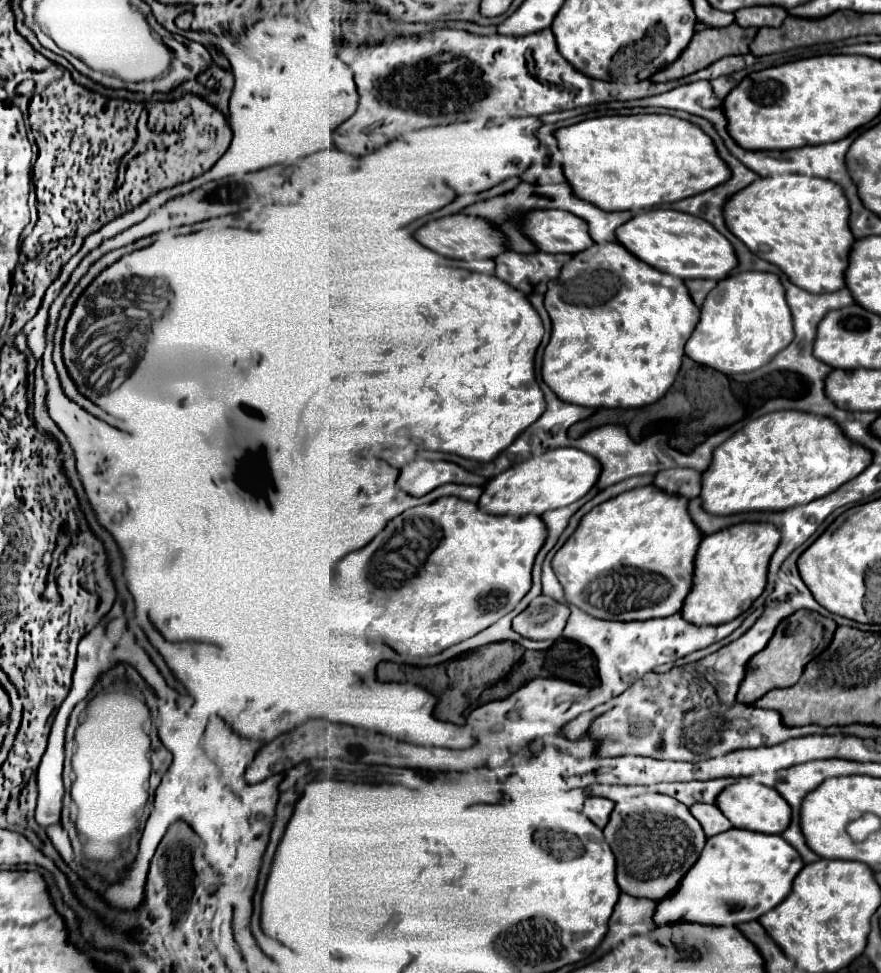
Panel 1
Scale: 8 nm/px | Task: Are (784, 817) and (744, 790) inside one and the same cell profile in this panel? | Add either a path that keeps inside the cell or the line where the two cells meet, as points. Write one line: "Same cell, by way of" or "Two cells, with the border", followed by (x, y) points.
Same cell, by way of (773, 812)

